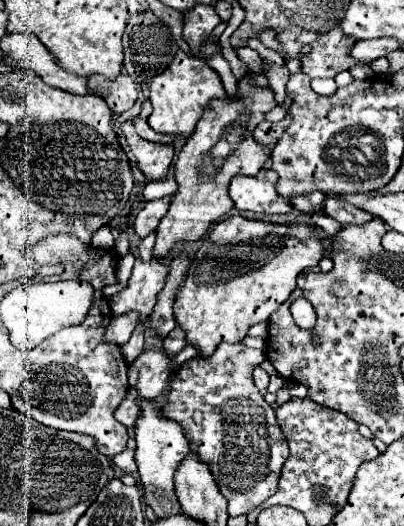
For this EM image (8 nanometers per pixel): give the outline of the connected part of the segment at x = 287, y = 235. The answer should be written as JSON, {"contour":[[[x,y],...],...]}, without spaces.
{"contour":[[[232,216],[232,218],[228,218],[228,220],[220,222],[220,224],[216,224],[216,226],[212,228],[212,232],[208,234],[208,240],[206,240],[206,238],[202,240],[202,246],[200,246],[200,250],[196,252],[196,256],[194,256],[194,260],[192,260],[192,268],[188,268],[186,280],[184,280],[182,288],[180,288],[180,292],[176,294],[176,302],[174,302],[174,308],[176,308],[176,322],[178,322],[180,328],[184,328],[184,334],[186,334],[186,340],[188,340],[186,346],[194,346],[194,348],[198,350],[198,356],[200,356],[200,358],[206,358],[206,356],[212,356],[212,350],[216,350],[220,342],[232,342],[232,344],[236,344],[236,342],[244,340],[244,336],[248,334],[248,328],[254,326],[254,324],[258,324],[258,322],[268,320],[270,314],[272,314],[272,312],[292,294],[292,290],[296,288],[296,276],[298,276],[302,270],[306,270],[306,268],[310,268],[310,266],[316,266],[316,264],[322,260],[322,254],[324,254],[324,250],[322,250],[322,242],[318,240],[318,230],[316,230],[316,228],[308,228],[308,226],[302,226],[302,224],[280,226],[280,224],[266,224],[266,222],[258,222],[258,220],[246,220],[246,218],[242,218],[242,216]]]}

